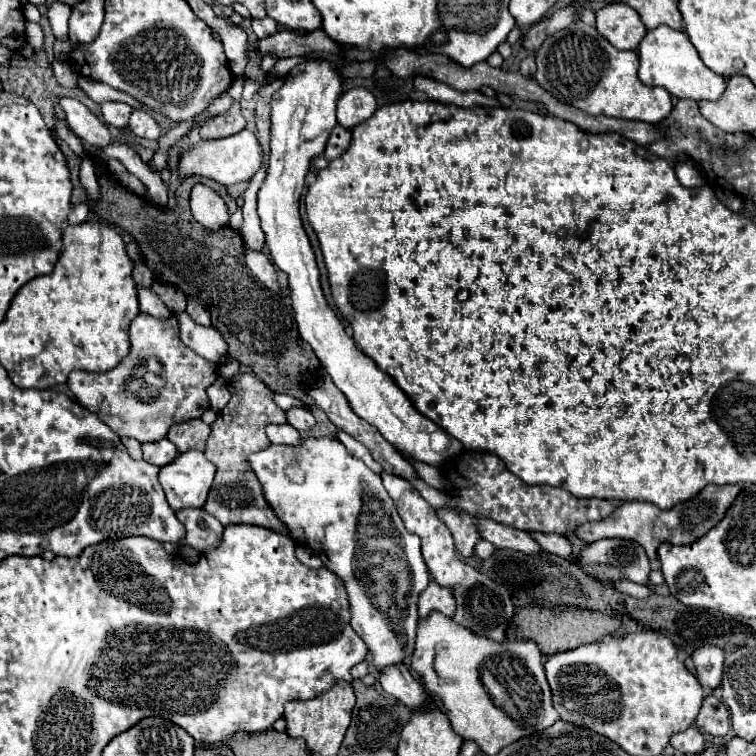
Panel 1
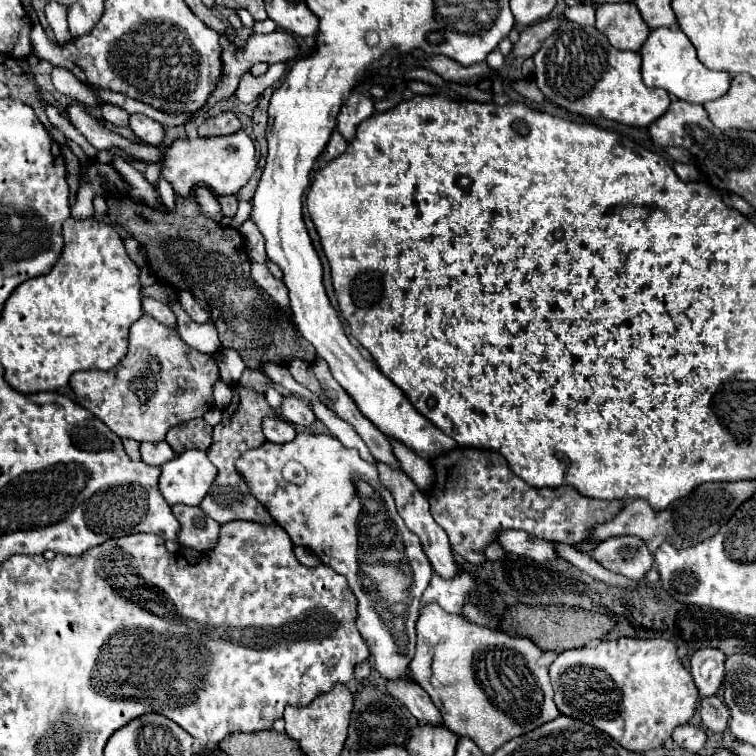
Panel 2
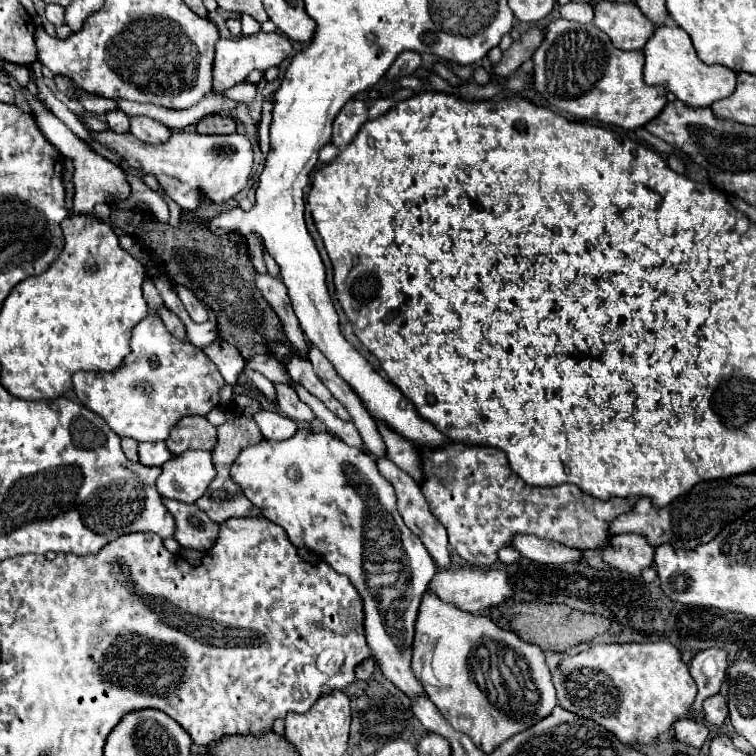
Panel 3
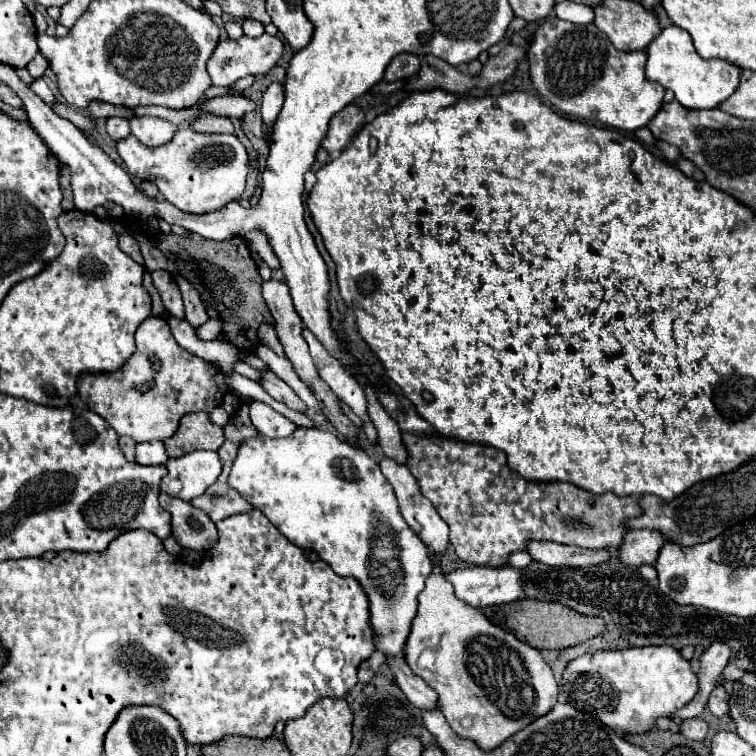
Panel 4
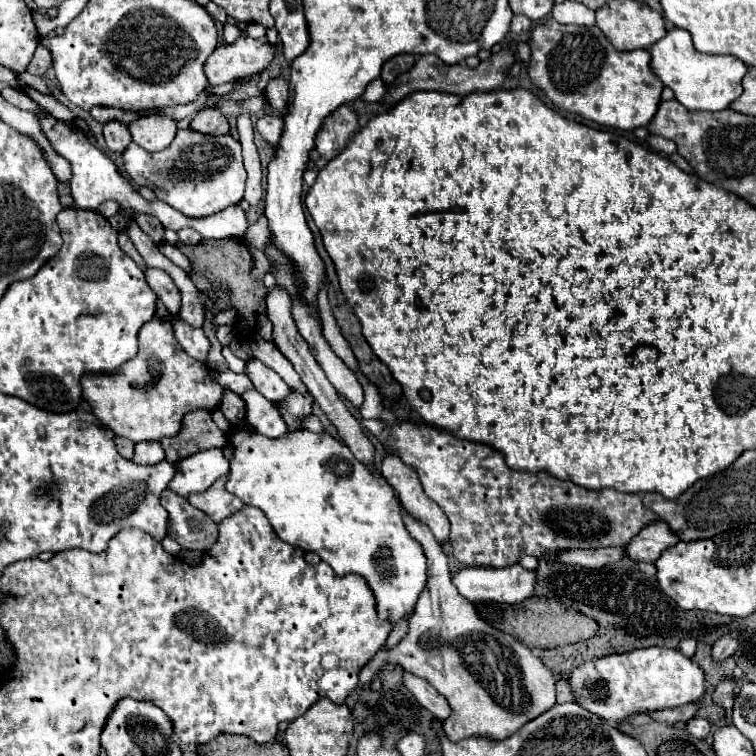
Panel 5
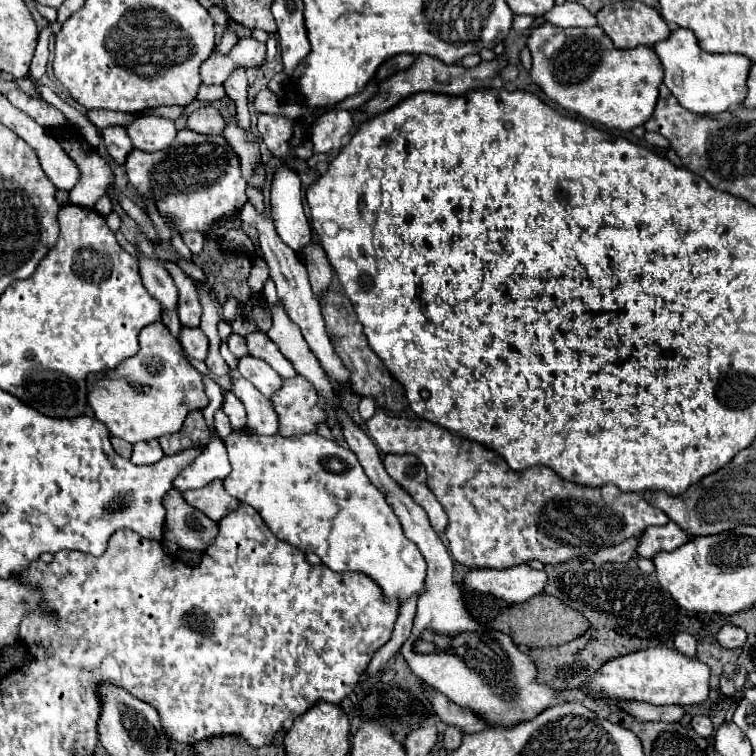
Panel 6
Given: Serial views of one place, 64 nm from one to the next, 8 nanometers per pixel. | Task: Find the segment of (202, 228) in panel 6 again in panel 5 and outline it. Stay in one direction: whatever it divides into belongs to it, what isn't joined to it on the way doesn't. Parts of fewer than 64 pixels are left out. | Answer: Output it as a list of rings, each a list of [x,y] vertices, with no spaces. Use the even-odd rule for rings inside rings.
[[[186,128],[178,130],[172,144],[162,152],[150,154],[132,142],[122,156],[126,174],[138,186],[148,186],[158,200],[166,202],[188,218],[204,218],[216,214],[228,206],[240,204],[244,196],[246,170],[242,164],[242,146],[230,134],[206,136]]]

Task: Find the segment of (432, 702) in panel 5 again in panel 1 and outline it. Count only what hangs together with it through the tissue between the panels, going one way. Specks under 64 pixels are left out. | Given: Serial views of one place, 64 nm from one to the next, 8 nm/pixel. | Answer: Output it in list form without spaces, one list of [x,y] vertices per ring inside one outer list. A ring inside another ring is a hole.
[[[304,436],[296,446],[274,446],[248,456],[268,506],[286,524],[290,538],[308,546],[326,568],[338,574],[350,596],[352,628],[366,642],[374,656],[374,666],[384,670],[402,664],[414,652],[418,624],[418,596],[430,582],[430,570],[420,552],[420,538],[406,530],[396,512],[394,500],[382,486],[380,474],[372,472],[362,460],[352,456],[336,438]]]

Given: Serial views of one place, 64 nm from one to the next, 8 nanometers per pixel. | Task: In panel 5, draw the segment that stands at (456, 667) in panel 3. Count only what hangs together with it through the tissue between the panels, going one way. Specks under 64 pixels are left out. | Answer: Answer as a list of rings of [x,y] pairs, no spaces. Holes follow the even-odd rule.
[[[404,508],[402,520],[408,534],[414,536],[428,558],[426,588],[410,618],[408,636],[390,652],[380,650],[370,666],[360,672],[360,682],[370,682],[372,674],[386,662],[400,662],[402,668],[428,680],[450,702],[452,716],[444,720],[444,734],[450,742],[460,742],[466,736],[490,736],[494,740],[508,738],[556,704],[556,680],[542,668],[542,660],[538,660],[530,648],[524,648],[524,644],[510,634],[504,634],[478,618],[474,606],[462,598],[452,584],[448,558],[430,528],[418,518],[414,520]],[[432,658],[438,660],[436,666],[430,662]]]

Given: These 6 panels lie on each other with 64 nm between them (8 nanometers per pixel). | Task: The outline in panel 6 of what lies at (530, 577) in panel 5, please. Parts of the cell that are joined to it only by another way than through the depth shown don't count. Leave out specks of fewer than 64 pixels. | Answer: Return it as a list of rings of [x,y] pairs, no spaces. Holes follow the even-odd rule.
[[[528,564],[506,570],[470,570],[464,586],[482,594],[494,594],[506,602],[526,602],[546,586],[546,572],[532,570]]]

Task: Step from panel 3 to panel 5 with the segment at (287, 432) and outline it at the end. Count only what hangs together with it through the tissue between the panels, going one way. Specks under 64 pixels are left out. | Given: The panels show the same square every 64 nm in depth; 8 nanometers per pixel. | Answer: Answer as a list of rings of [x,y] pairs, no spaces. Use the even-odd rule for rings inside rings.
[[[246,390],[242,394],[242,398],[246,402],[246,422],[248,422],[248,426],[252,426],[252,430],[256,434],[262,434],[268,438],[278,438],[288,432],[276,406],[270,400],[266,400],[260,392]]]

